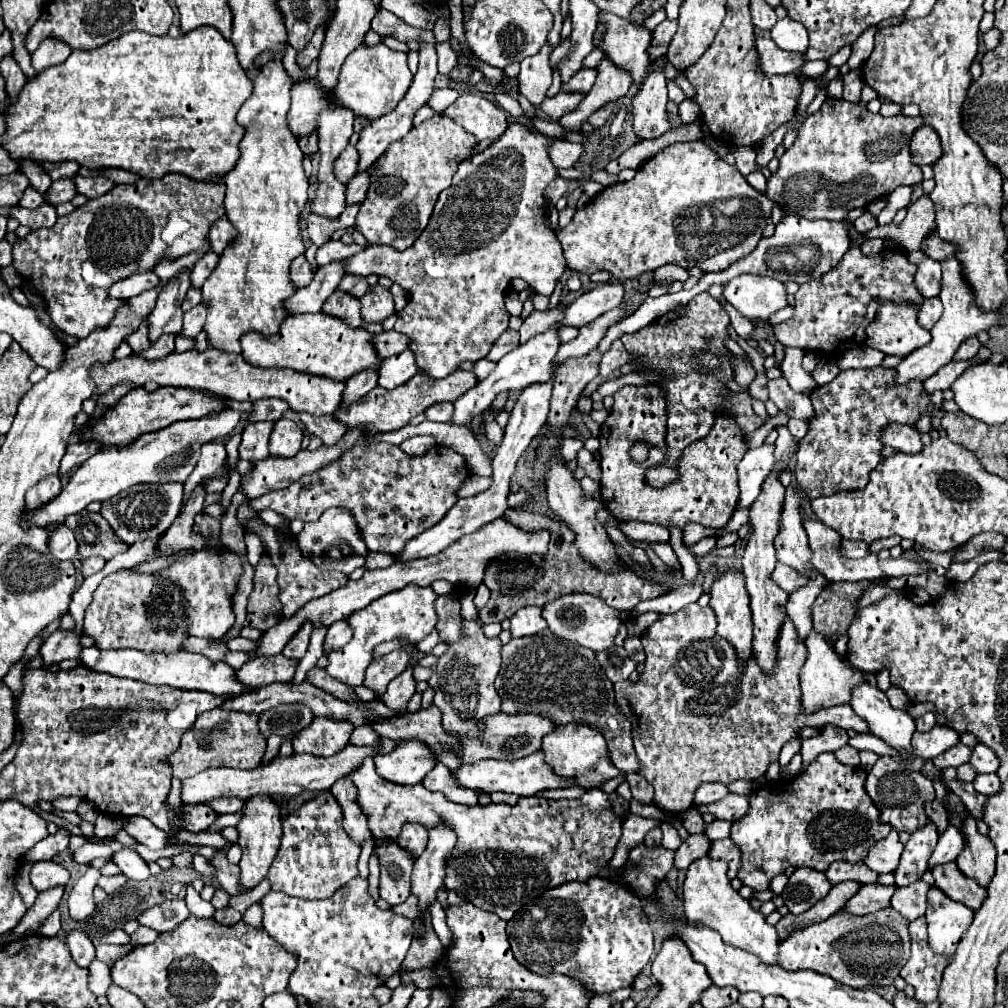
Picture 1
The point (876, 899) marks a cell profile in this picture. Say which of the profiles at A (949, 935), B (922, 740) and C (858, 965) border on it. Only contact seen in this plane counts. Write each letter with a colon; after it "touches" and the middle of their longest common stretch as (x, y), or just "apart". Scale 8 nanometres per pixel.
A: apart
B: apart
C: touches (866, 913)

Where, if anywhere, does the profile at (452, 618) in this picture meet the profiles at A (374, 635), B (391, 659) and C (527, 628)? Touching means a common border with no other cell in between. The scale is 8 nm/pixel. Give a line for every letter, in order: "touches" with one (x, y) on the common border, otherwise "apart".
A: touches (435, 612)
B: apart
C: apart

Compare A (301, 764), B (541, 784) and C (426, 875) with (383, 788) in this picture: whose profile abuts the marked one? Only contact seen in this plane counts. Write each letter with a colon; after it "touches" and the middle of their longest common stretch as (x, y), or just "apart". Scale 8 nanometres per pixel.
A: touches (361, 764)
B: touches (527, 795)
C: touches (450, 851)

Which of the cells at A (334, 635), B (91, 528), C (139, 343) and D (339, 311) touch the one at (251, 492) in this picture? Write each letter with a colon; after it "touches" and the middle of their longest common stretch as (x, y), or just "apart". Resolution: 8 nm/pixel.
A: apart
B: apart
C: apart
D: apart

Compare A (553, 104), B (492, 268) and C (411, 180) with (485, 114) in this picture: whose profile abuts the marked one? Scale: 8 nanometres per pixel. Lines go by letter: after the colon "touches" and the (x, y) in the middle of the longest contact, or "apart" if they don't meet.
A: apart
B: touches (502, 133)
C: touches (462, 126)

